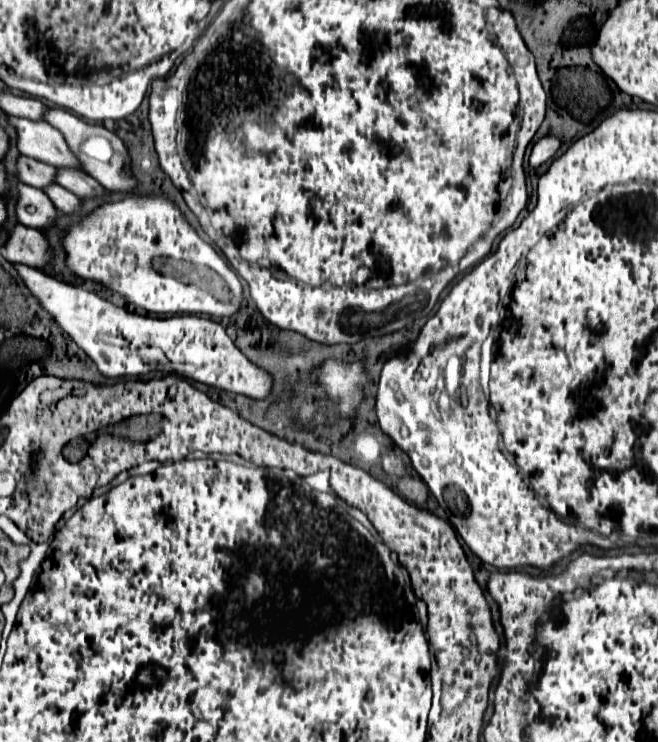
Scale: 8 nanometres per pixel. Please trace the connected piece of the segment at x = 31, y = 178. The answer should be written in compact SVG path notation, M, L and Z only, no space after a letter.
M19 156L17 170L19 170L19 180L33 188L43 190L47 184L55 184L55 168L39 160L33 160L29 156Z

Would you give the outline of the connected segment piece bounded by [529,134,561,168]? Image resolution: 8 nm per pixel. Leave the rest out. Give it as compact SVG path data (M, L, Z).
M543 136L541 140L537 140L535 142L535 146L533 146L533 150L531 150L531 156L529 156L529 164L531 164L531 168L537 168L539 164L543 164L543 162L547 162L549 158L553 158L553 154L559 150L559 138L555 138L555 136Z

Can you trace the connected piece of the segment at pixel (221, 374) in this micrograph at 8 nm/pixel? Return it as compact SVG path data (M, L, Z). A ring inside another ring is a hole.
M17 264L15 266L21 280L27 284L27 288L37 296L41 306L57 320L57 324L73 338L73 342L97 364L99 372L109 376L109 378L125 378L125 376L141 376L157 368L165 368L165 372L179 374L183 378L203 382L215 388L221 388L225 392L235 392L243 394L253 400L263 400L271 394L273 390L273 376L259 368L257 364L251 364L247 356L241 354L241 350L233 344L233 340L227 336L223 326L211 318L203 316L193 316L193 314L183 314L183 316L171 316L171 318L151 318L151 316L141 316L135 312L127 312L125 308L113 306L111 302L99 298L93 292L87 292L79 286L71 286L67 282L61 282L45 272L39 272L35 268ZM153 352L159 352L159 358L153 356Z

